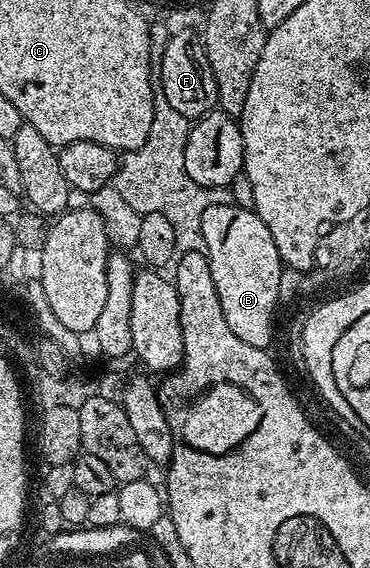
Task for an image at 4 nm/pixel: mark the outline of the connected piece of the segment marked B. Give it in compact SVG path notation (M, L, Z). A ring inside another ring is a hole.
M228 201L211 204L203 212L201 227L205 241L205 253L209 255L211 264L211 280L215 280L215 292L219 292L219 304L223 308L223 317L231 332L243 340L243 344L251 344L255 348L265 350L272 345L269 339L269 313L278 303L273 301L273 295L279 297L279 280L282 272L281 257L275 248L275 240L271 240L271 232L267 232L267 224L258 216L256 210L245 210Z

